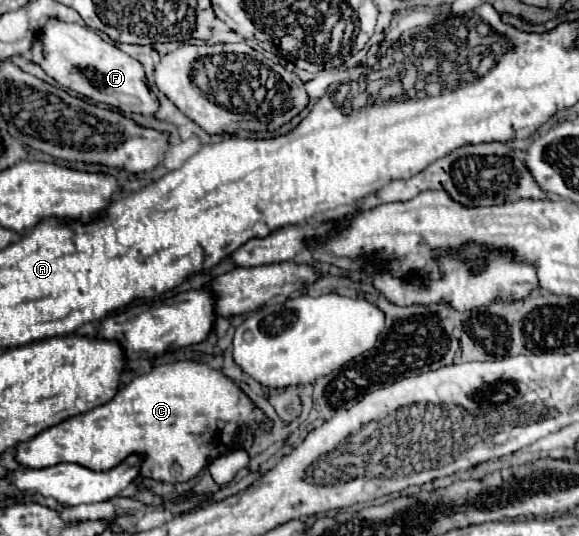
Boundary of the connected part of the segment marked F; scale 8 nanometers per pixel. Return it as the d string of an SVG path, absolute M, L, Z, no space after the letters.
M49 18L47 26L37 34L41 44L41 54L33 52L31 62L45 68L47 76L59 82L63 88L77 92L79 96L93 100L97 104L107 104L123 114L147 114L153 116L159 108L157 96L147 86L143 66L125 54L113 42L105 42L99 34L79 24L59 22Z

